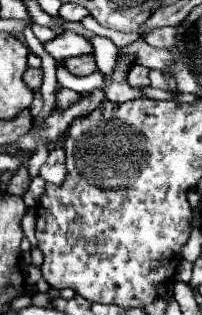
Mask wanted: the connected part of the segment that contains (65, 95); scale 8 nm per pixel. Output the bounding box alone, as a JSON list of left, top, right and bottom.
[56,89,80,111]

